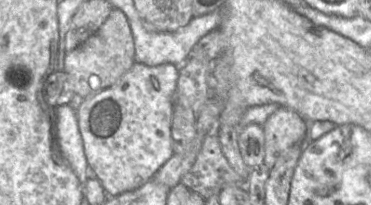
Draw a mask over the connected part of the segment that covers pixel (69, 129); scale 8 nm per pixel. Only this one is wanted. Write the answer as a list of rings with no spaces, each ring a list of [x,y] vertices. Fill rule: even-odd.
[[[65,104],[56,108],[55,116],[60,151],[84,185],[92,173],[84,153],[76,111],[70,104]]]

